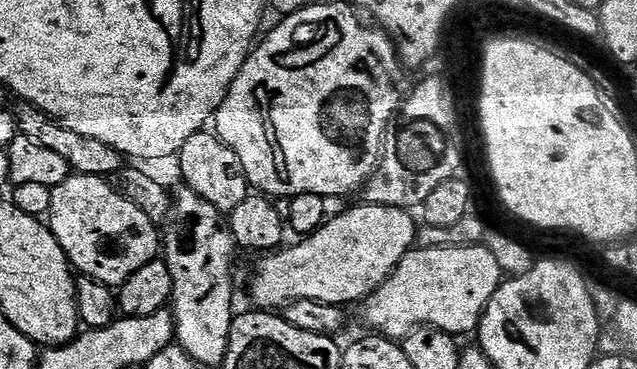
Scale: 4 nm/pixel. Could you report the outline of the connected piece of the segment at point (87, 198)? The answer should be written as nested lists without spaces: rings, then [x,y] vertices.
[[[70,174],[52,189],[52,205],[46,220],[68,256],[69,265],[81,277],[119,286],[134,270],[142,270],[142,266],[157,259],[162,236],[157,221],[151,220],[123,191],[112,189],[108,183],[102,176]]]

